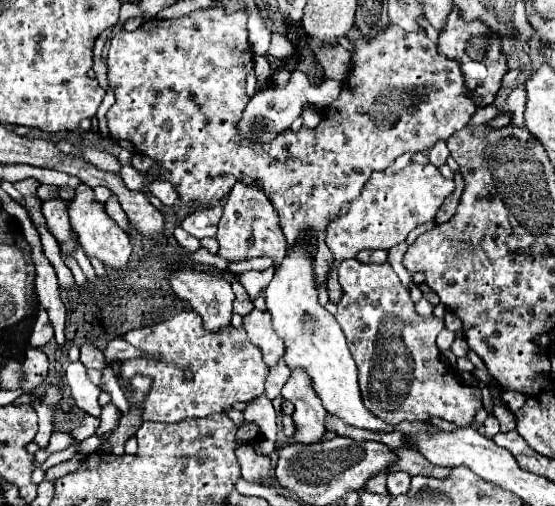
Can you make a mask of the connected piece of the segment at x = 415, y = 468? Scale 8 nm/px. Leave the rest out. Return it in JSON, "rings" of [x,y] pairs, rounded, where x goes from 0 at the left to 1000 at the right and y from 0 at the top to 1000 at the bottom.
{"rings":[[[715,885],[712,897],[719,901],[719,913],[705,929],[726,929],[741,941],[762,937],[762,941],[780,941],[780,945],[805,945],[813,937],[813,925],[795,925],[777,913],[769,913],[751,889],[741,885]]]}

